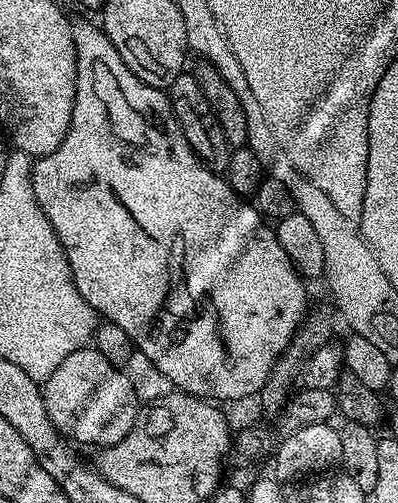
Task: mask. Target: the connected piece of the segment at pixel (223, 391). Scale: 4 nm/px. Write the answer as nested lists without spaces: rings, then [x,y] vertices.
[[[76,19],[71,25],[71,33],[77,70],[71,125],[61,146],[57,146],[57,150],[53,150],[48,156],[40,156],[34,161],[31,170],[31,189],[35,200],[47,221],[51,223],[60,246],[63,247],[67,264],[71,267],[71,277],[81,298],[96,314],[106,323],[121,326],[121,330],[129,334],[132,345],[143,352],[145,358],[149,358],[149,362],[153,362],[153,366],[157,366],[161,374],[165,374],[165,378],[169,378],[169,382],[178,391],[206,398],[211,402],[220,402],[219,400],[242,402],[245,397],[254,396],[261,391],[275,360],[285,350],[286,344],[308,314],[306,288],[308,285],[281,250],[274,231],[261,219],[254,203],[237,195],[227,185],[222,175],[212,172],[195,155],[195,151],[189,146],[185,134],[179,129],[179,123],[171,113],[168,93],[164,89],[154,88],[138,80],[133,70],[125,66],[121,54],[117,54],[113,42],[98,23],[90,24],[87,20]]]

